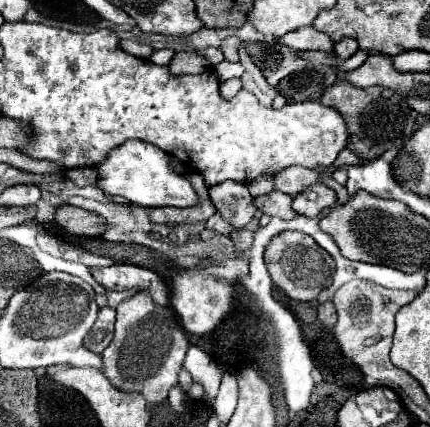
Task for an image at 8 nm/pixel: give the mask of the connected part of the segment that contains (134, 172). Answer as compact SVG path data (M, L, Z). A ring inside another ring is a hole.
M131 140L113 150L109 150L107 158L97 166L99 170L99 188L109 196L123 196L131 204L143 208L157 208L157 206L177 206L189 208L199 204L199 196L193 190L187 176L177 174L171 168L171 158L163 150L155 148L153 144Z

